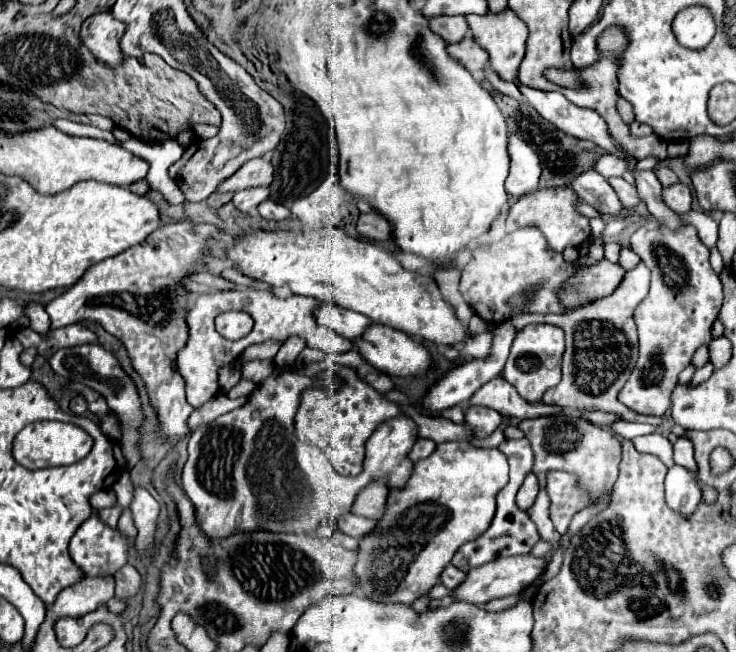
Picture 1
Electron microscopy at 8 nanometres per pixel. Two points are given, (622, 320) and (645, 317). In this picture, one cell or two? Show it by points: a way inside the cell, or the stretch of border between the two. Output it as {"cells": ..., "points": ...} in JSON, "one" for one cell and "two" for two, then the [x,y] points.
{"cells":"two","points":[[643,263],[651,270],[651,286],[649,294],[642,300],[642,303],[636,308],[633,315],[639,334],[639,358],[632,374]]}

